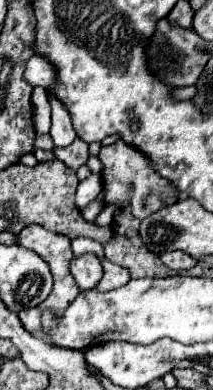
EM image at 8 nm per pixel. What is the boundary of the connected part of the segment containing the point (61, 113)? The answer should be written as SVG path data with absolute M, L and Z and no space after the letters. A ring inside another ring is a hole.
M53 98L49 102L51 102L51 108L53 108L53 126L51 126L49 134L51 134L57 148L69 146L77 138L73 126L69 124L69 114L65 114L65 108L59 106L59 102L55 102Z

